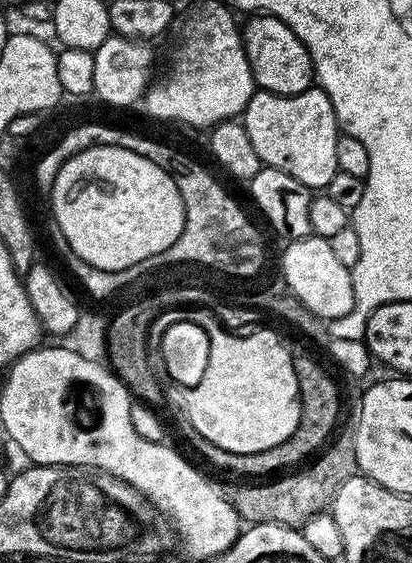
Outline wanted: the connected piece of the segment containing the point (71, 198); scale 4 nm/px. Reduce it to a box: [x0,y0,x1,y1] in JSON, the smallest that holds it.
[49,141,185,271]

